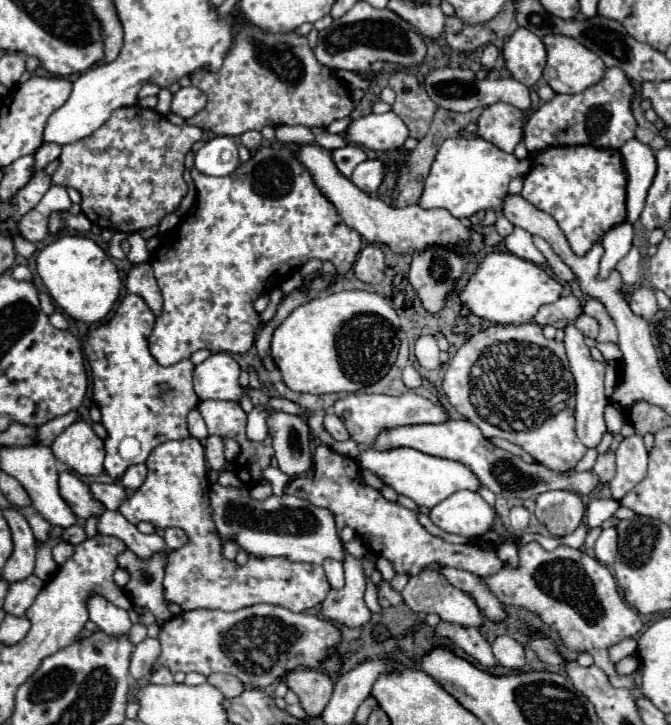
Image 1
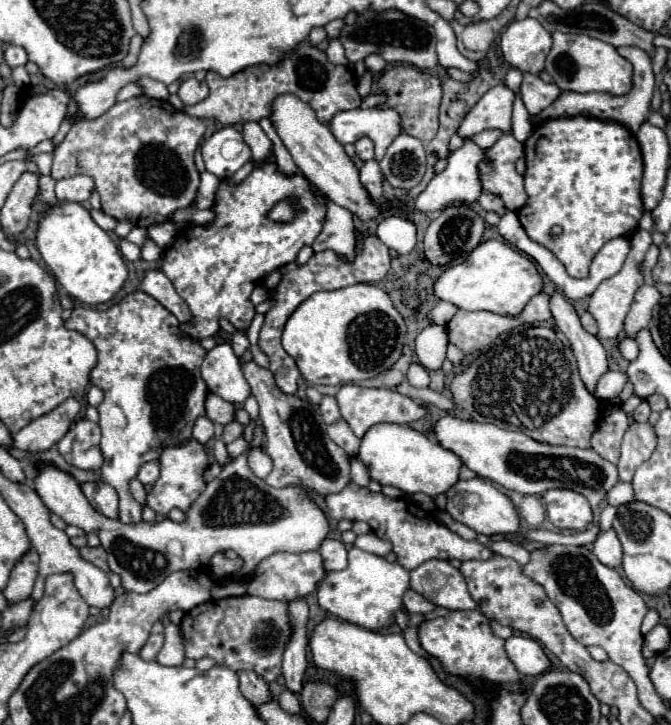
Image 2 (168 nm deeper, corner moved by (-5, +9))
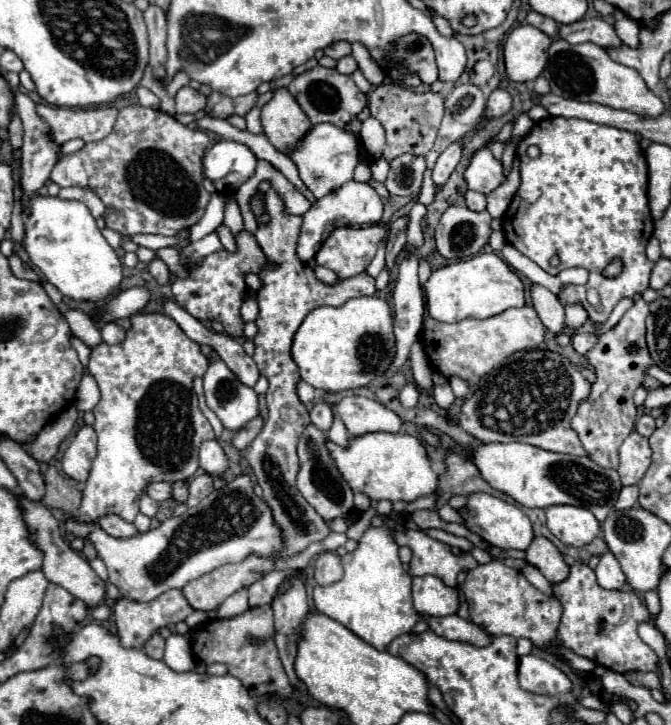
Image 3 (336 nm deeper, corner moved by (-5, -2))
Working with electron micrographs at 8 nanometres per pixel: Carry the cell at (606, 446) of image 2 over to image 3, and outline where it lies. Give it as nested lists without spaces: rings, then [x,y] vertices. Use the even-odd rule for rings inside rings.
[[[638,299],[624,313],[620,323],[610,331],[602,333],[598,337],[598,343],[584,355],[586,363],[596,373],[596,381],[592,383],[588,399],[580,403],[570,425],[580,437],[584,449],[590,453],[590,459],[600,467],[610,467],[610,469],[618,467],[618,447],[634,431],[638,409],[632,401],[632,395],[636,387],[642,385],[646,369],[652,365],[644,339],[646,317],[648,317],[648,303],[644,299]]]

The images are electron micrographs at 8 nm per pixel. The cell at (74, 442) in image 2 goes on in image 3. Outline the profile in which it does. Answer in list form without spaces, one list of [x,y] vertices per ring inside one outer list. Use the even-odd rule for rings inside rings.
[[[84,425],[76,433],[70,447],[66,449],[62,469],[70,479],[84,483],[88,479],[94,457],[96,457],[96,431],[90,425]]]

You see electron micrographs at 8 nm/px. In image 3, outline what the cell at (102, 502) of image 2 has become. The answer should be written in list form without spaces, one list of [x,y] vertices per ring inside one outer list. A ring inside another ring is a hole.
[[[104,515],[104,519],[100,519],[98,525],[100,525],[108,535],[112,535],[112,537],[122,537],[122,539],[126,539],[126,537],[136,537],[136,535],[138,535],[138,529],[136,529],[132,523],[124,521],[124,519],[116,517],[116,515]]]

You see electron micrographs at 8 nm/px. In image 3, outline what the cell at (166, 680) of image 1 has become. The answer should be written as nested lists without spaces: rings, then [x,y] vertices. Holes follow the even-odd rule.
[[[170,635],[166,639],[166,651],[164,651],[164,663],[172,667],[174,671],[190,671],[196,667],[196,661],[192,657],[190,641],[186,641],[184,635]]]

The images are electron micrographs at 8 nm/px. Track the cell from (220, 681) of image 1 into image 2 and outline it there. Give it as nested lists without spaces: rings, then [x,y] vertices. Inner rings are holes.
[[[238,670],[238,680],[240,680],[240,692],[246,700],[250,700],[254,706],[262,704],[264,700],[270,700],[270,690],[264,678],[256,676],[252,670]]]

